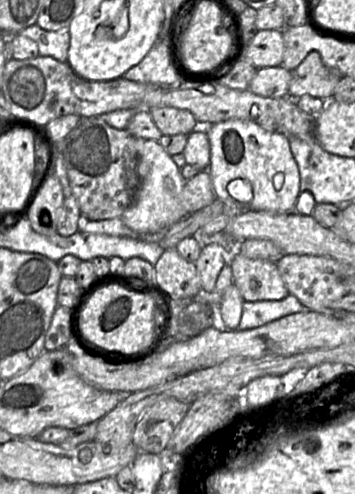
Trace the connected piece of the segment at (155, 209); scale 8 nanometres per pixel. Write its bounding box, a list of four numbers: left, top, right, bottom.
[120,138,188,233]

